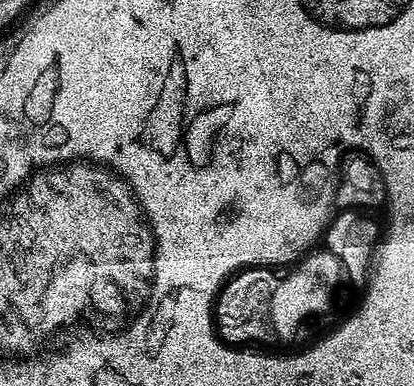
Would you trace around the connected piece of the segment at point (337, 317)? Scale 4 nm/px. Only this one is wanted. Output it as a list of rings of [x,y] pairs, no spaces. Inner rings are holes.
[[[341,146],[337,162],[333,162],[333,178],[329,178],[329,210],[325,210],[325,222],[313,234],[307,251],[309,270],[288,274],[288,269],[274,268],[273,262],[240,262],[233,270],[225,270],[213,298],[209,298],[209,334],[213,334],[213,342],[229,354],[253,354],[253,358],[273,358],[273,362],[297,362],[297,358],[313,354],[317,346],[325,346],[333,334],[341,334],[365,310],[369,290],[373,290],[373,274],[377,274],[377,254],[389,242],[389,230],[393,230],[393,194],[389,194],[389,178],[385,178],[381,162],[365,146]],[[343,182],[345,198],[339,197]],[[325,246],[341,246],[341,262]]]

